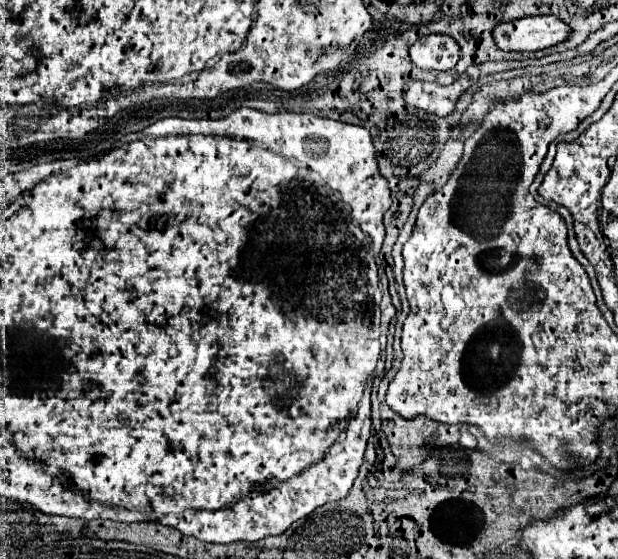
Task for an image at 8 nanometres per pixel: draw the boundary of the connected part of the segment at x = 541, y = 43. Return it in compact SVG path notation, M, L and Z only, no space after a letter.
M554 15L500 21L492 29L494 43L502 51L538 51L568 37L568 25Z

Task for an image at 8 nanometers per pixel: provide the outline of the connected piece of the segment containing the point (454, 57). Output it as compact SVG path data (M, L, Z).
M426 35L410 47L410 59L422 69L448 71L460 59L460 45L448 35Z

